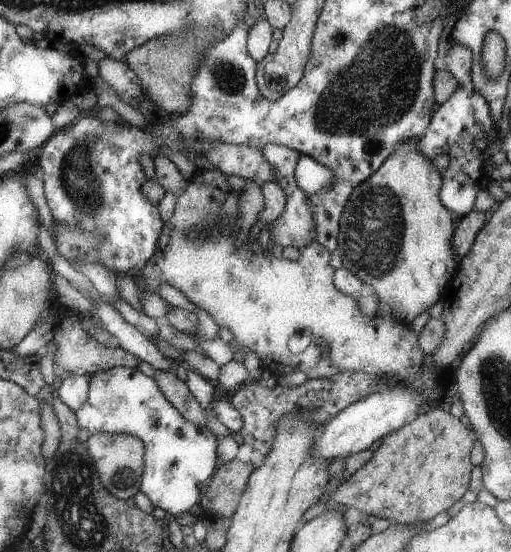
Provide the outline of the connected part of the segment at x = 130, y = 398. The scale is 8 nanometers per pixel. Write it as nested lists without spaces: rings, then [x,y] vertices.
[[[114,367],[92,374],[92,380],[88,383],[86,400],[73,413],[80,430],[88,430],[91,434],[95,432],[124,433],[143,441],[146,454],[140,490],[149,498],[153,507],[165,510],[168,517],[190,510],[190,506],[194,506],[194,502],[198,500],[200,484],[215,471],[217,438],[211,429],[204,425],[196,426],[183,419],[174,406],[164,398],[155,380],[136,368]]]

